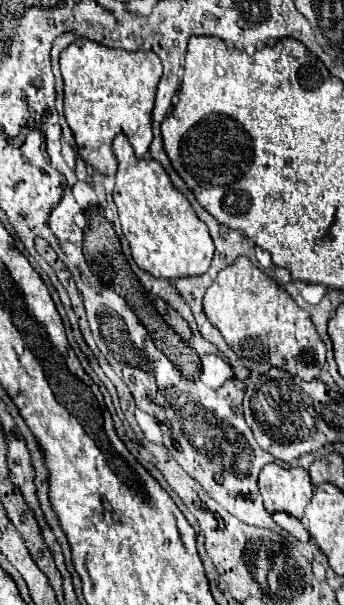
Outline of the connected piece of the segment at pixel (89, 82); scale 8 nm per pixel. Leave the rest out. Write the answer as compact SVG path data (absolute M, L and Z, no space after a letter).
M80 37L60 53L60 71L64 77L64 115L76 137L80 157L102 175L114 175L112 141L118 133L130 139L136 157L144 157L152 143L152 109L162 77L158 55L152 51L110 49Z

